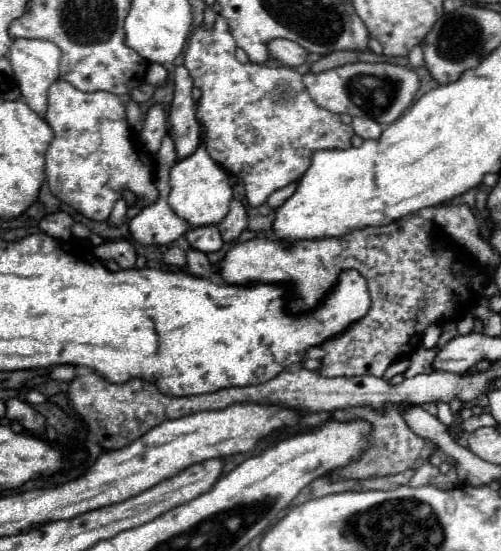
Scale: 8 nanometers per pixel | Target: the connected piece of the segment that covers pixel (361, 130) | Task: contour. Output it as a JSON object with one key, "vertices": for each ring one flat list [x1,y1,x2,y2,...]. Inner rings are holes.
{"vertices":[[353,118,353,130,357,136,361,136,363,140,367,138,379,138,383,126,379,122,373,122,373,118]]}

